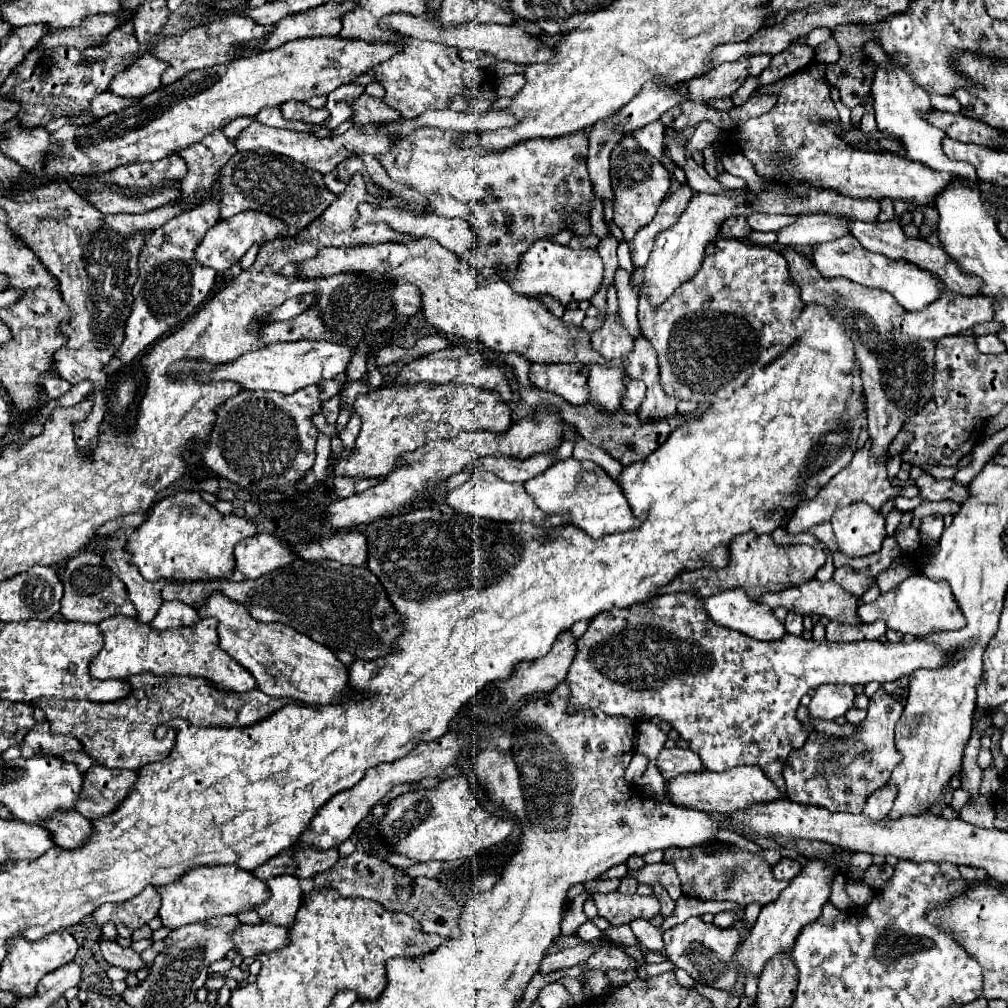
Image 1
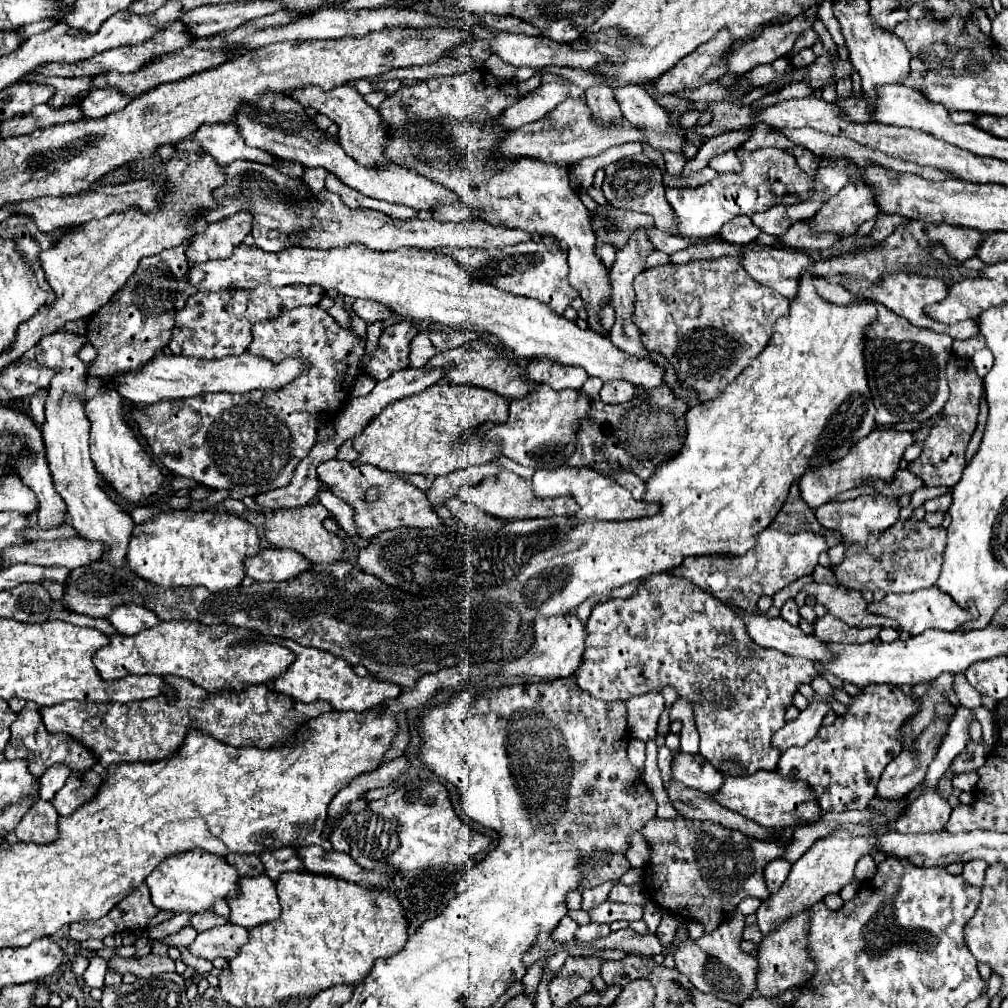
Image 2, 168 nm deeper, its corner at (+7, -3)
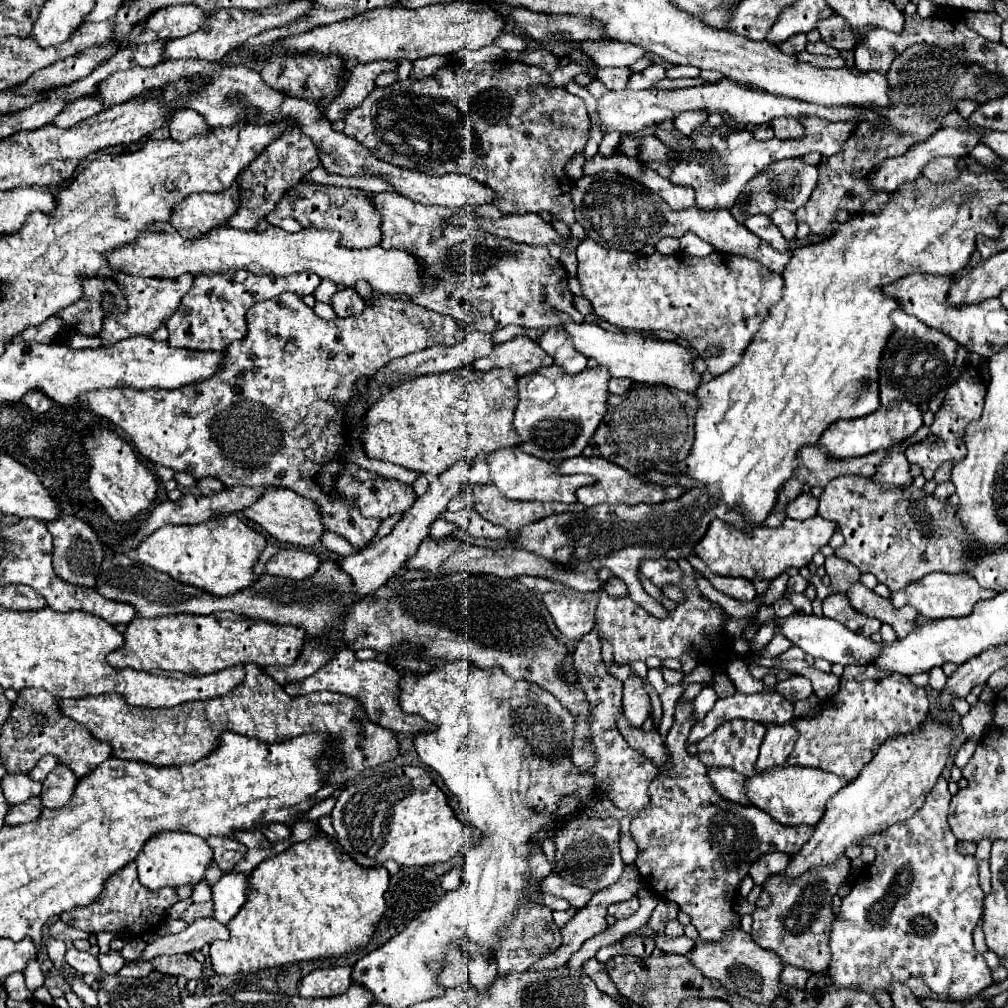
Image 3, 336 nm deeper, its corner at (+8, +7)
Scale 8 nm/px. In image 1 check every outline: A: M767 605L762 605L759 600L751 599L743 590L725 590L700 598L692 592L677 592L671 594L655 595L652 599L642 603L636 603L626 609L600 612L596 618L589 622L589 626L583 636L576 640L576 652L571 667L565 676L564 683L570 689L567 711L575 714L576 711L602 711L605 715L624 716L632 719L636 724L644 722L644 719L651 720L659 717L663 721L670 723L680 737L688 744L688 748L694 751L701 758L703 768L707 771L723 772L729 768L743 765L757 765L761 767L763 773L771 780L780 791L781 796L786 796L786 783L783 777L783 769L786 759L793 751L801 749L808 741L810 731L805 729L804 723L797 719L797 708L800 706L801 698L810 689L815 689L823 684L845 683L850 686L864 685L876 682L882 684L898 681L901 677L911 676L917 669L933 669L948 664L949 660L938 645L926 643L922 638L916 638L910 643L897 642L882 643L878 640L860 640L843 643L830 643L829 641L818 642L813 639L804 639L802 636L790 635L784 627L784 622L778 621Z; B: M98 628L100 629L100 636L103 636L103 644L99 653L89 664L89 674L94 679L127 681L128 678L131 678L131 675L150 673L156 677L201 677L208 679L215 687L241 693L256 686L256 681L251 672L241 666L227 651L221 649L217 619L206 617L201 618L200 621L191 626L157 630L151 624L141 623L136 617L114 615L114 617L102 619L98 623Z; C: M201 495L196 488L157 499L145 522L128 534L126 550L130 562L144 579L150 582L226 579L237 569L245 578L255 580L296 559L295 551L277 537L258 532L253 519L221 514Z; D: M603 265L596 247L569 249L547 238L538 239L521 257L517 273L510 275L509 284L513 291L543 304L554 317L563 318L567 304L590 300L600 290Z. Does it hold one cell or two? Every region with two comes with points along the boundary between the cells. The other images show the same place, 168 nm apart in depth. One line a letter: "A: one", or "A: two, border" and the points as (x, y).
A: two, border (700, 598), (706, 614), (721, 626), (759, 640), (775, 640), (788, 634)
B: one
C: two, border (257, 532), (243, 538), (234, 546), (232, 550), (234, 569)
D: two, border (531, 297), (538, 294), (551, 295), (565, 306)

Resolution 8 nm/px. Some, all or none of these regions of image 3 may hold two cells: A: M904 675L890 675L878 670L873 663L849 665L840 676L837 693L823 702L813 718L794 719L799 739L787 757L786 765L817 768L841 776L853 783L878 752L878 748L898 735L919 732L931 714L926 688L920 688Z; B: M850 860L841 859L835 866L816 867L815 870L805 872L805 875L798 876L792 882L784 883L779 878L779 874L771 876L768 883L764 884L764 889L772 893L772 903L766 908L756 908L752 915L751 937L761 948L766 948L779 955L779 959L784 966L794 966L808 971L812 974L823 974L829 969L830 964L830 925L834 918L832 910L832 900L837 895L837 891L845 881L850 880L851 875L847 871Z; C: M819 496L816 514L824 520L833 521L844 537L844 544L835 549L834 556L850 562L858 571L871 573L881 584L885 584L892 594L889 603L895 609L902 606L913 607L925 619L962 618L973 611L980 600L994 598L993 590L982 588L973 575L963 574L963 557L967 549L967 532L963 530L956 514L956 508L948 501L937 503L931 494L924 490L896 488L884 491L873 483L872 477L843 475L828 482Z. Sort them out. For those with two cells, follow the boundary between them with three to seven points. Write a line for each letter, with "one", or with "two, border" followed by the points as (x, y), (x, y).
A: one
B: one
C: two, border (962, 573), (934, 571), (892, 592)

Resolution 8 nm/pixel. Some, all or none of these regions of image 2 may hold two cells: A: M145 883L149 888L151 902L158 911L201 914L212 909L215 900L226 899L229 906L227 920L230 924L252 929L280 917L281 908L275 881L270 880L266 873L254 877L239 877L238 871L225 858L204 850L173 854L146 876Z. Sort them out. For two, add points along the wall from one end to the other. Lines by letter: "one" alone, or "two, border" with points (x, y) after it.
A: two, border (239, 877), (236, 882), (239, 891), (235, 896), (230, 896), (227, 899)

